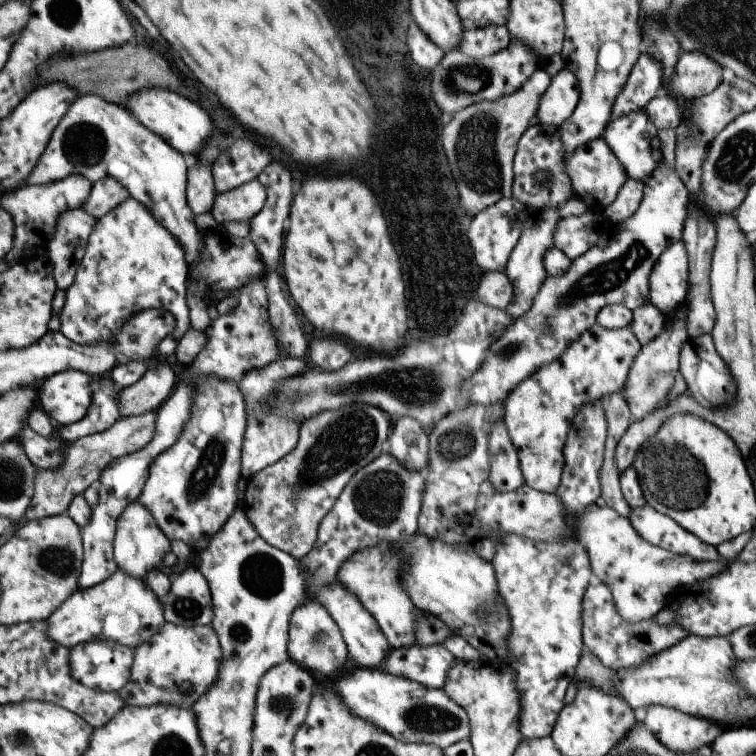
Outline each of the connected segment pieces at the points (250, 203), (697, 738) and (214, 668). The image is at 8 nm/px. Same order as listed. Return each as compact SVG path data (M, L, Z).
M255 178L225 193L216 194L210 216L217 224L226 221L249 221L261 208L266 200L264 186Z
M648 705L645 708L642 724L662 746L675 753L706 752L724 728L711 720L660 705Z
M165 622L158 632L133 649L128 681L117 693L129 706L162 704L189 709L217 680L221 660L218 637L211 624L184 628Z

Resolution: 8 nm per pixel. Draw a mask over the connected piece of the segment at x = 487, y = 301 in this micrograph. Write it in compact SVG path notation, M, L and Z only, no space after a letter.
M492 271L481 276L477 286L477 301L486 306L503 310L512 302L513 288L504 273Z

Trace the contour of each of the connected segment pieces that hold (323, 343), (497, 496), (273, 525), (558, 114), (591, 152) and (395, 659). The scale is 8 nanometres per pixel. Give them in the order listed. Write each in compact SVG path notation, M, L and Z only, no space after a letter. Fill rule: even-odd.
M333 337L317 338L307 349L309 360L321 371L337 371L353 360L347 346Z
M484 481L476 495L474 514L479 524L481 535L505 533L521 535L531 541L558 541L563 537L575 537L585 548L589 560L590 572L608 589L615 604L617 614L625 622L641 622L645 618L655 616L663 608L664 596L667 590L707 580L719 572L727 570L727 561L721 558L714 561L698 561L690 556L675 554L668 550L651 546L641 538L628 521L628 518L619 516L615 510L605 505L603 507L591 504L579 517L569 517L564 512L558 497L553 493L543 493L528 488L525 484L517 490L507 493L497 493L488 481Z
M364 403L321 411L301 422L293 450L245 480L242 507L255 533L292 558L304 558L313 549L319 522L351 476L383 452L391 423L385 412Z
M562 68L550 78L549 86L539 96L535 116L544 128L549 125L558 127L571 116L577 101L577 78L572 72Z
M603 137L593 138L587 144L573 150L564 158L564 167L574 189L575 198L585 203L590 211L603 212L615 200L619 188L625 184L628 177L621 163L605 144Z
M441 645L391 649L379 669L393 676L409 678L425 688L442 688L445 674L456 659Z

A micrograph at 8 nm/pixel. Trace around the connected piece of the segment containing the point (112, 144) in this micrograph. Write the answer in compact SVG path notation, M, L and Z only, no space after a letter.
M83 94L71 102L53 129L25 184L53 184L69 174L84 176L90 183L111 177L121 182L128 196L139 202L181 244L189 266L197 259L202 232L193 225L193 214L186 204L186 172L182 154L149 132L125 108L100 96Z

